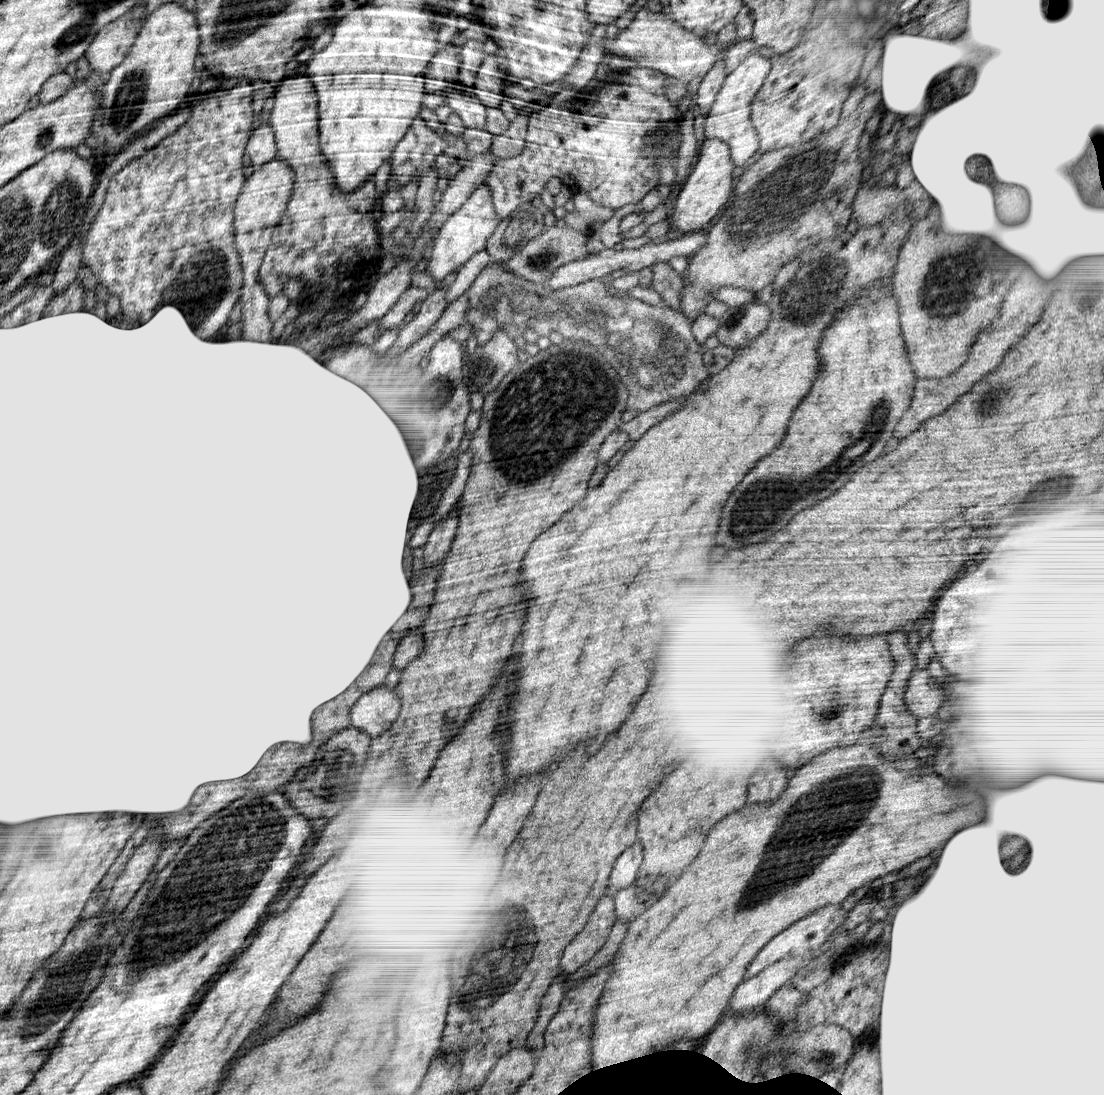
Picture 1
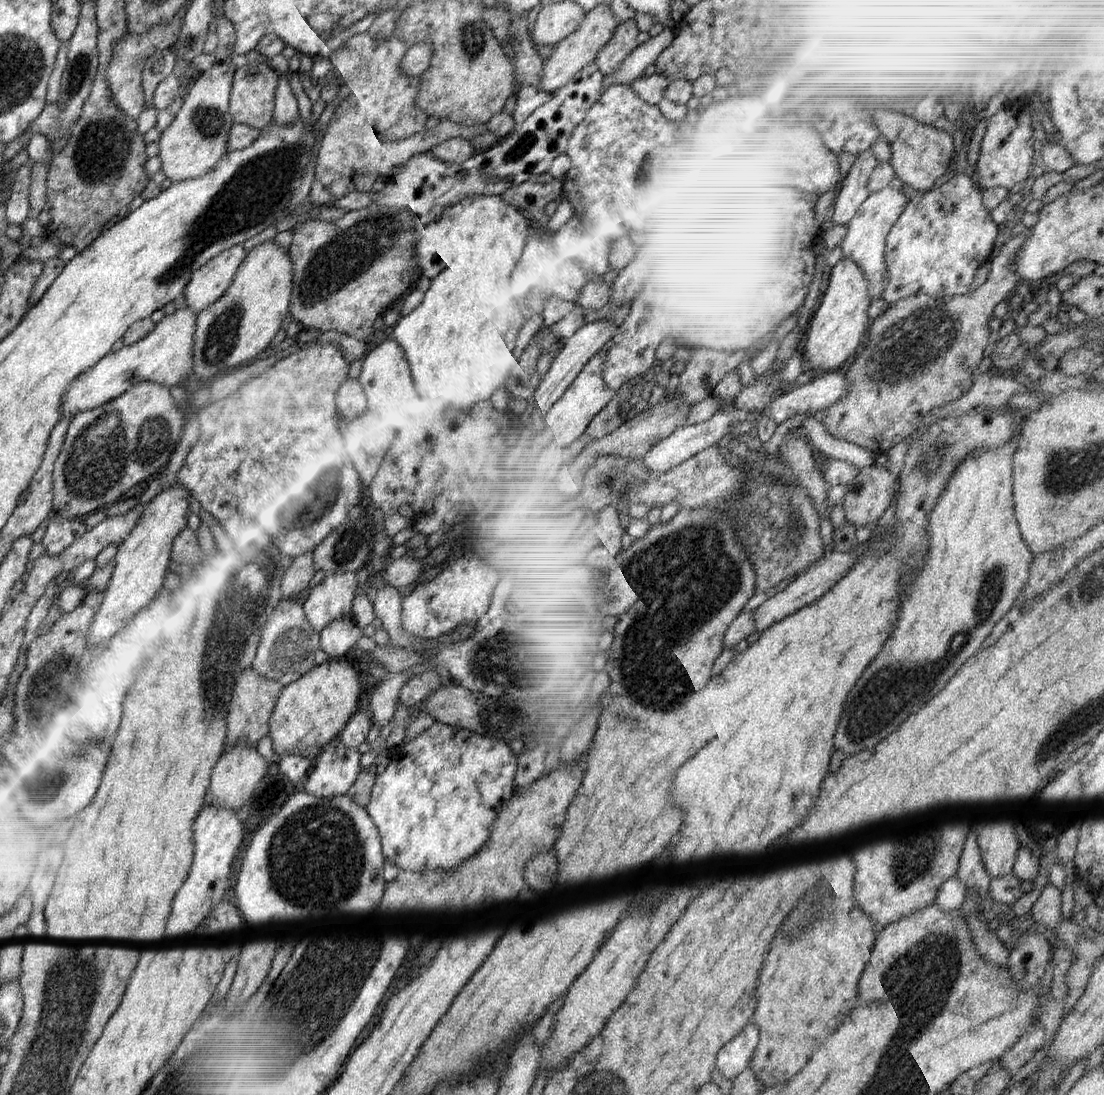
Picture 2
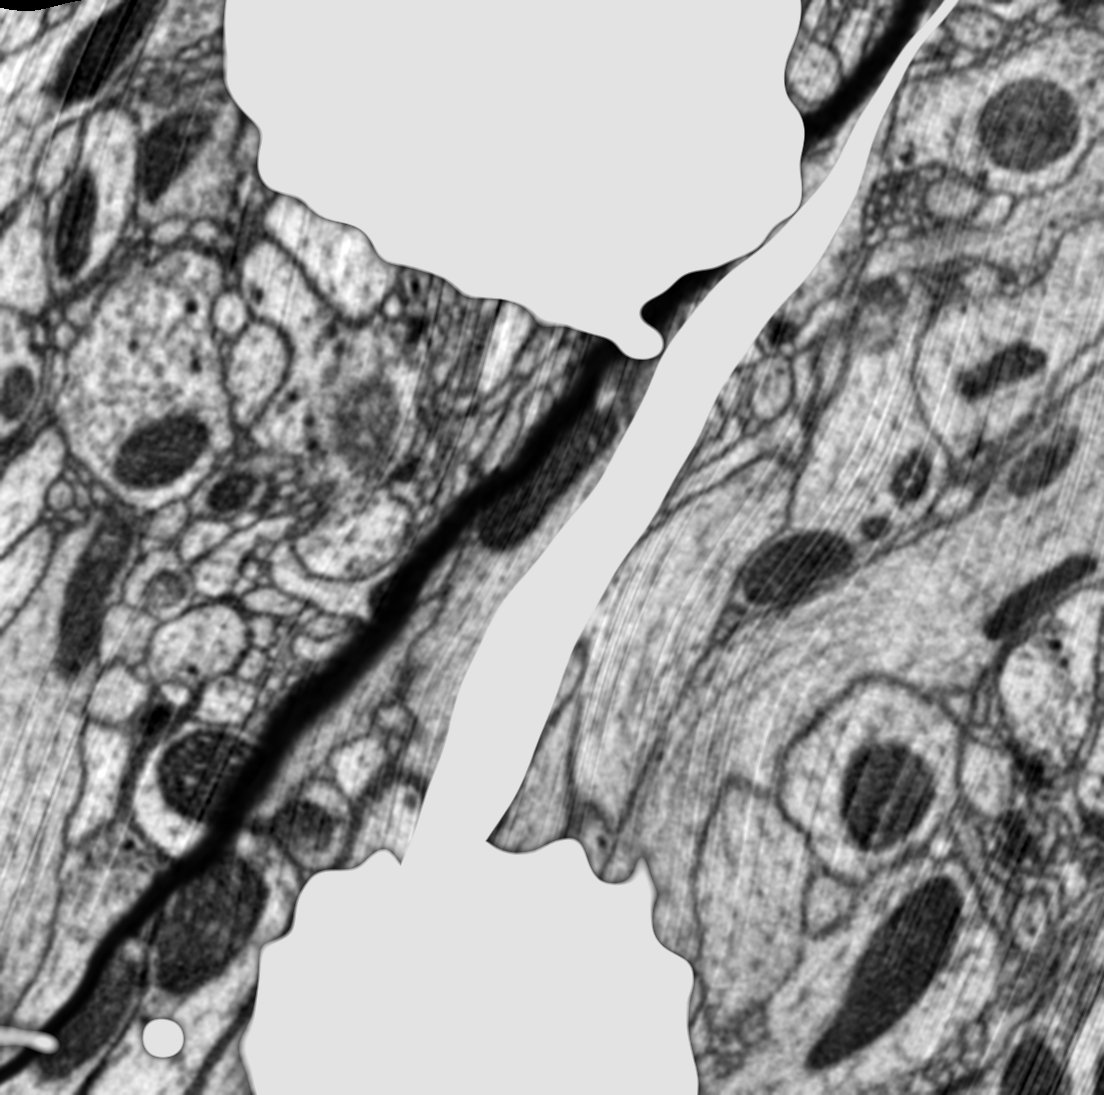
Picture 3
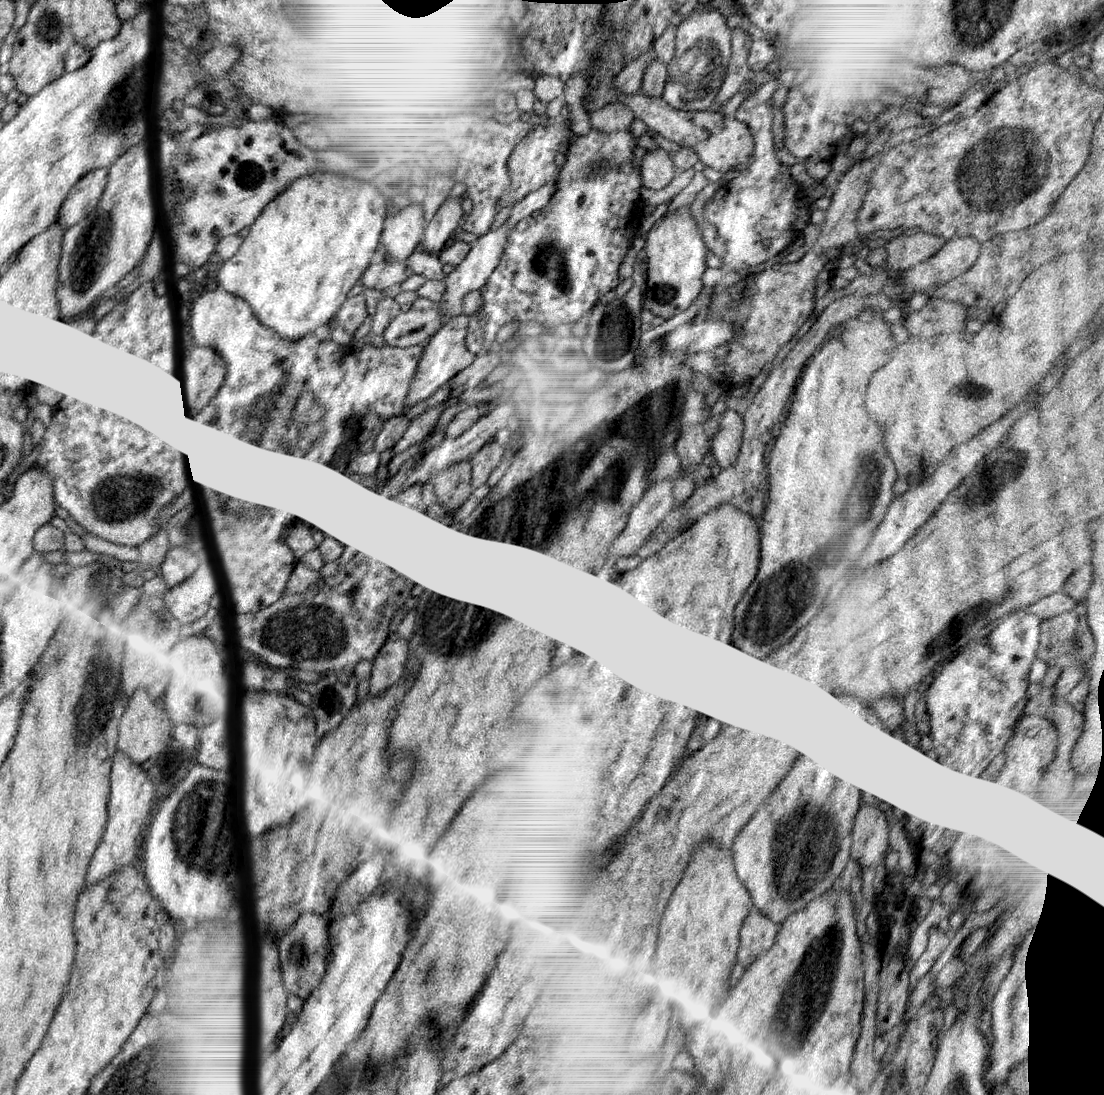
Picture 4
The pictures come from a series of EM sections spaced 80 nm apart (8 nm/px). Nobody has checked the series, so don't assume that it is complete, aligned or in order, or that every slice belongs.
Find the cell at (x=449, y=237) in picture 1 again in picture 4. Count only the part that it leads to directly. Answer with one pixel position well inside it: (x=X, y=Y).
(x=445, y=357)

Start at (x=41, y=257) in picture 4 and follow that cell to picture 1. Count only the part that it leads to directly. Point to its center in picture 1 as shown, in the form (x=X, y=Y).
(x=67, y=123)

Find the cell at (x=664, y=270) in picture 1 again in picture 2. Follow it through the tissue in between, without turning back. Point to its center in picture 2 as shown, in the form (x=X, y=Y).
(x=797, y=453)

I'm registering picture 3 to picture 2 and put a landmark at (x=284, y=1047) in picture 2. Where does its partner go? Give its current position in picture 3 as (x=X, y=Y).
(x=180, y=986)

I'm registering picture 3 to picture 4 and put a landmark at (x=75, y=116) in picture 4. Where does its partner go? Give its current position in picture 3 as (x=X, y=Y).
(x=50, y=69)

